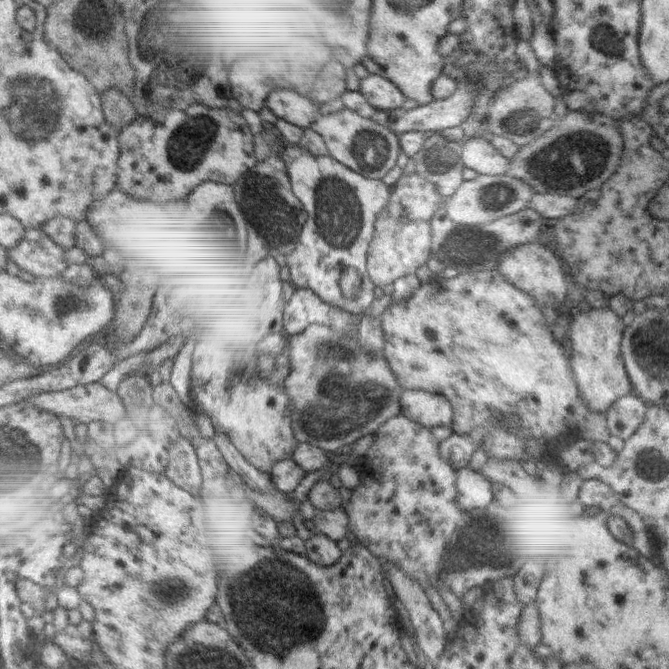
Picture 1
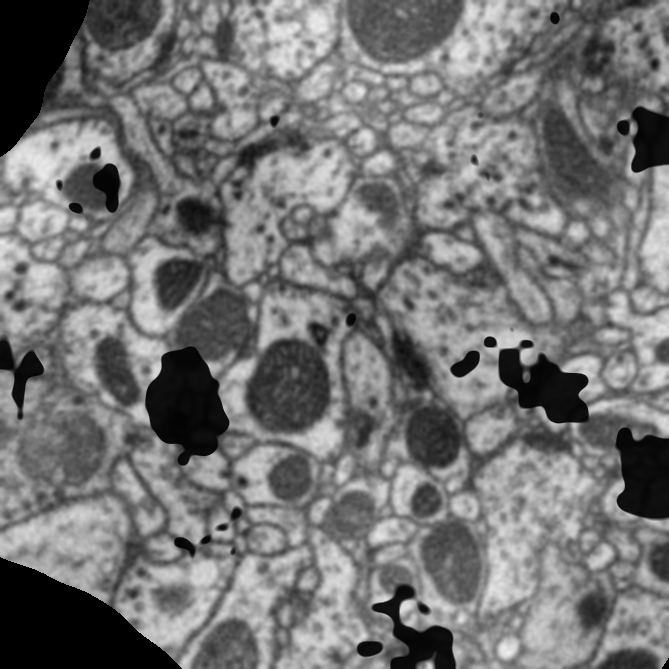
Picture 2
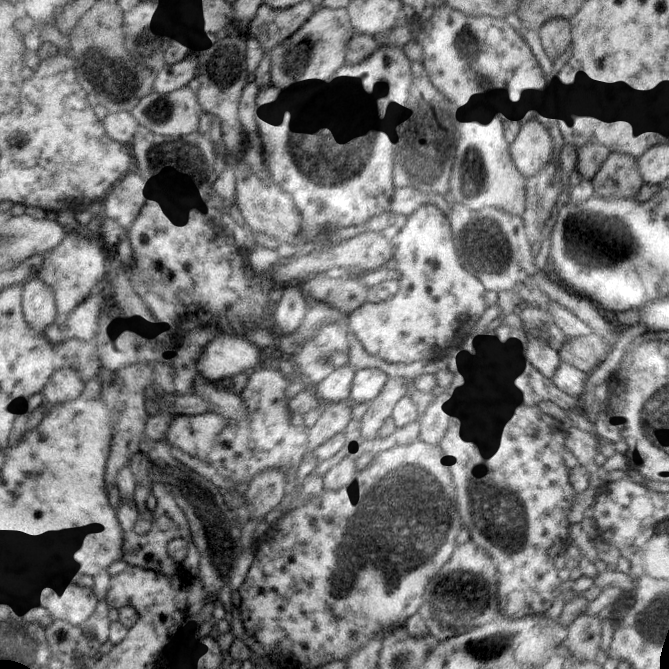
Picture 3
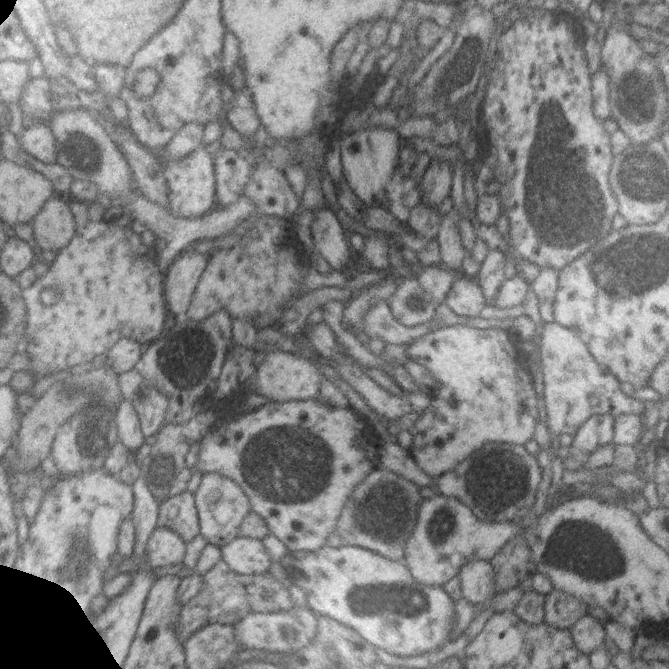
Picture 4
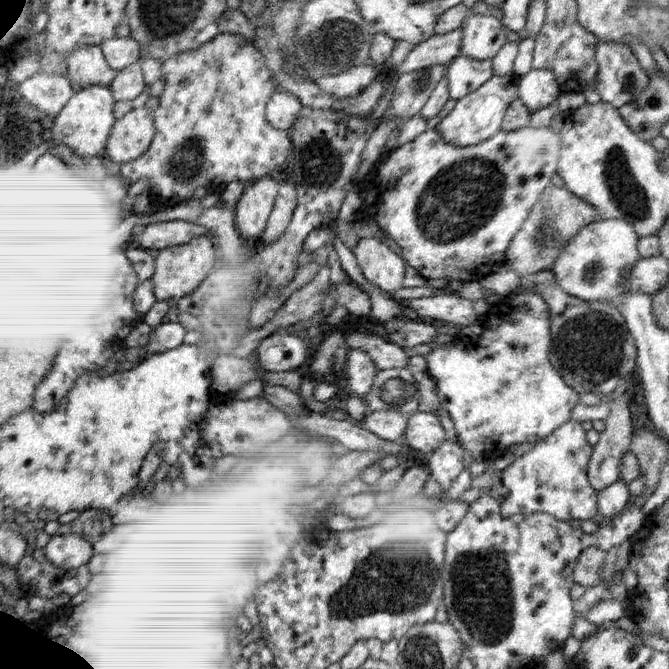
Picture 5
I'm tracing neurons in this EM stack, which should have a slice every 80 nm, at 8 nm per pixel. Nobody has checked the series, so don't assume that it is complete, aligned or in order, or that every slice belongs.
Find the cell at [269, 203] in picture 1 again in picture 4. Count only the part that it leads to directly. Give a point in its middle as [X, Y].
[378, 521]

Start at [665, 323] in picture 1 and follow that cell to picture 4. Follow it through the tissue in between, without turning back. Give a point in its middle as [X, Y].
[86, 149]

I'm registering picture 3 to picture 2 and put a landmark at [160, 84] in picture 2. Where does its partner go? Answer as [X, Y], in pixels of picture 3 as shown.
[594, 369]

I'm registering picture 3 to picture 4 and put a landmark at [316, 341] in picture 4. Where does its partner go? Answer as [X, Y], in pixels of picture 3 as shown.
[277, 267]

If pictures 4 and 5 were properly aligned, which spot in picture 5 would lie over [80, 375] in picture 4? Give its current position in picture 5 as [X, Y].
[275, 53]

